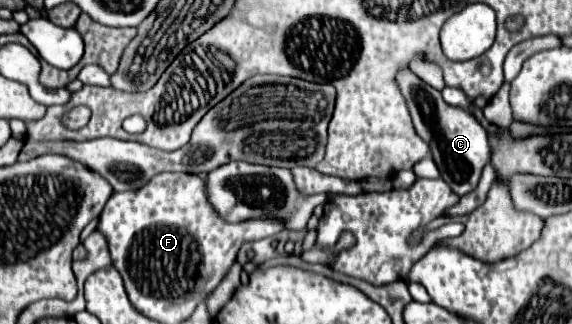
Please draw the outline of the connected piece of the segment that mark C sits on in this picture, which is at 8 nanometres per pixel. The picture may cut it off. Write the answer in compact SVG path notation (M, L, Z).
M410 67L398 71L396 83L410 109L416 133L430 145L432 157L440 169L442 179L456 195L462 197L470 193L478 185L482 167L490 161L490 145L486 129L476 121L476 117L470 111L448 105L442 99L442 93L426 85L418 75L412 73Z

